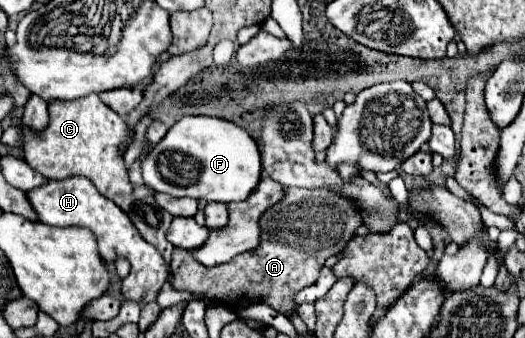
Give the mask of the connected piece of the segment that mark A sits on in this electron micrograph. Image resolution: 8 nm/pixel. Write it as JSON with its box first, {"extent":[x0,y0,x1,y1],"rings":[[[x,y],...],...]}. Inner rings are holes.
{"extent":[173,189,359,311],"rings":[[[287,189],[287,199],[263,215],[263,241],[259,249],[241,253],[215,267],[199,265],[185,249],[173,249],[173,287],[213,295],[219,303],[227,301],[225,291],[233,291],[233,311],[253,303],[267,303],[273,309],[287,311],[293,307],[291,297],[319,279],[325,259],[337,255],[359,225],[359,211],[339,193],[327,193],[327,189]]]}

